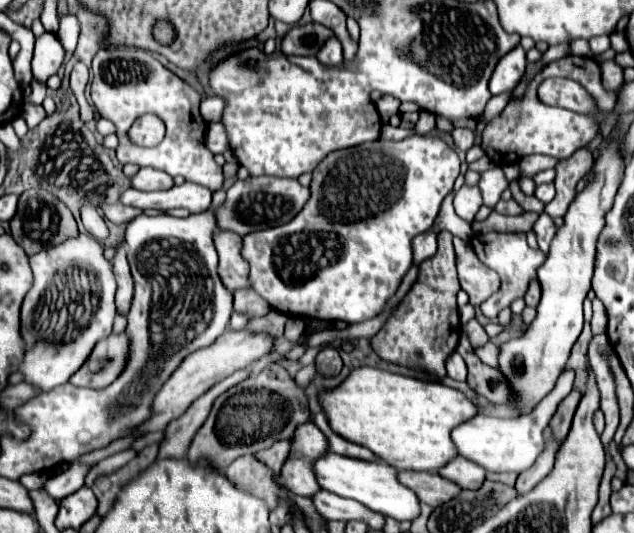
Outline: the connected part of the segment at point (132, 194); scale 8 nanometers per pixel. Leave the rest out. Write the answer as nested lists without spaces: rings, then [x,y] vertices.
[[[183,182],[181,186],[173,186],[169,190],[157,192],[141,192],[135,188],[125,190],[119,196],[119,202],[125,206],[135,206],[141,210],[173,210],[173,208],[187,208],[191,212],[203,212],[211,208],[211,190],[203,186],[195,186]]]

